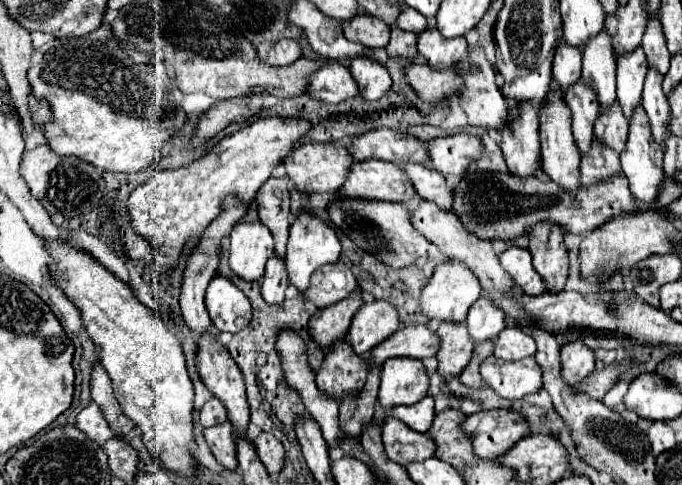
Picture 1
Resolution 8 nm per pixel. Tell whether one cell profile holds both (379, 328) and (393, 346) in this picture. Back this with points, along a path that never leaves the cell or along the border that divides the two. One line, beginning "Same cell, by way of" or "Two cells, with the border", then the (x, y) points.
Two cells, with the border (364, 357), (368, 357), (369, 352), (374, 347), (383, 343), (388, 337), (391, 337), (398, 329), (401, 329), (402, 325)

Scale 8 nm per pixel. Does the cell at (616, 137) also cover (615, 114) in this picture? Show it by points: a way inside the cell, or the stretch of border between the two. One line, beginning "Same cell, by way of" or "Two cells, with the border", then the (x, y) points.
Same cell, by way of (615, 135)

